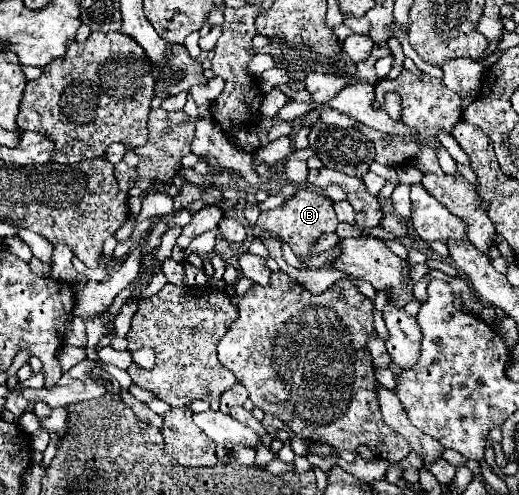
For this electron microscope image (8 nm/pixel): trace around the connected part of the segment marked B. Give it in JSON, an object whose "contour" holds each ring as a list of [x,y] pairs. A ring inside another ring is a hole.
{"contour":[[[311,188],[299,190],[289,202],[285,202],[283,206],[279,206],[275,210],[261,212],[261,216],[257,220],[257,226],[279,234],[283,238],[283,242],[287,242],[293,248],[295,256],[305,256],[309,252],[309,248],[317,242],[317,236],[321,236],[323,232],[335,232],[337,224],[339,224],[339,220],[335,216],[333,202],[327,196],[323,196]]]}

